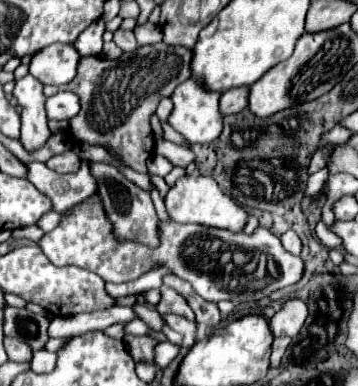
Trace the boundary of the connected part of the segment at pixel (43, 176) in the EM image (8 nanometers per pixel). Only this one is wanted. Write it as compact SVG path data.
M82 161L82 167L76 173L60 175L48 169L44 163L30 163L28 165L28 179L48 195L56 207L56 211L64 211L78 201L96 193L98 185L90 173L90 161Z

